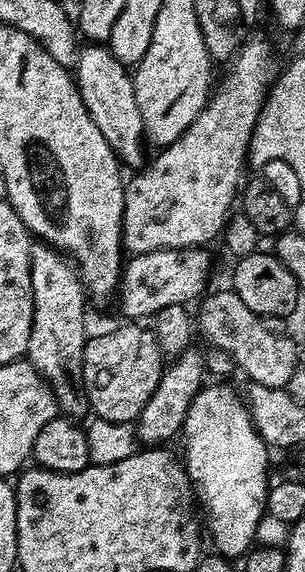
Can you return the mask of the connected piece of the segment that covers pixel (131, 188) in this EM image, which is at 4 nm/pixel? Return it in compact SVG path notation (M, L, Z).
M259 34L253 35L251 38L245 40L244 45L232 57L230 63L227 65L228 73L224 77L219 77L218 83L215 85L214 91L209 95L208 104L198 114L198 118L194 118L194 122L190 122L190 126L185 132L180 135L178 139L169 144L163 145L159 149L160 152L156 157L149 159L144 167L135 173L136 176L131 181L130 179L124 186L124 217L122 218L122 234L124 235L122 244L129 253L135 254L137 252L153 252L154 250L166 250L167 248L198 248L201 246L211 245L211 240L221 235L224 231L225 224L228 223L230 213L233 211L234 205L238 200L238 193L242 188L242 179L240 175L244 172L244 164L246 168L246 161L248 160L248 147L252 141L252 135L256 129L256 123L260 117L260 111L264 108L264 102L268 99L268 93L277 77L278 67L272 61L272 48L263 40Z

